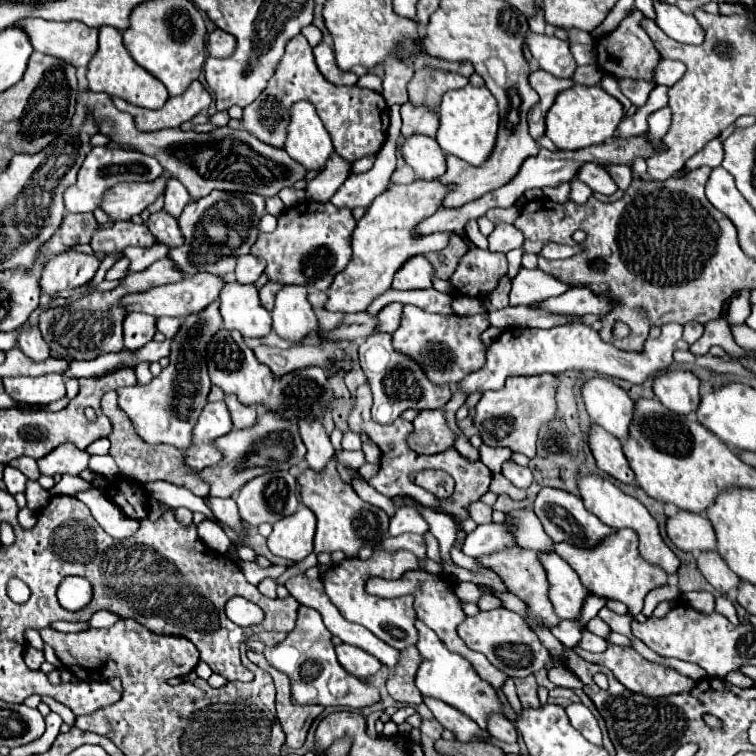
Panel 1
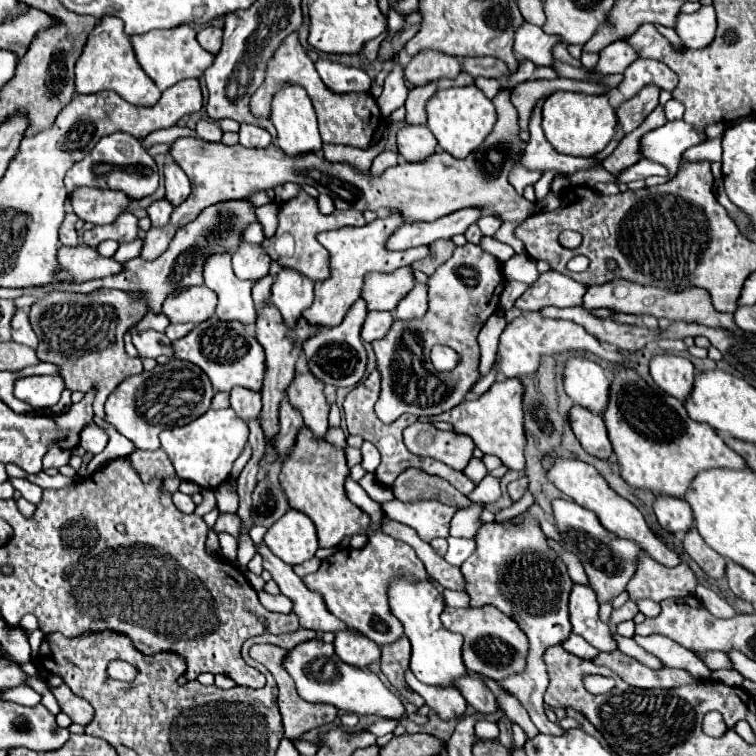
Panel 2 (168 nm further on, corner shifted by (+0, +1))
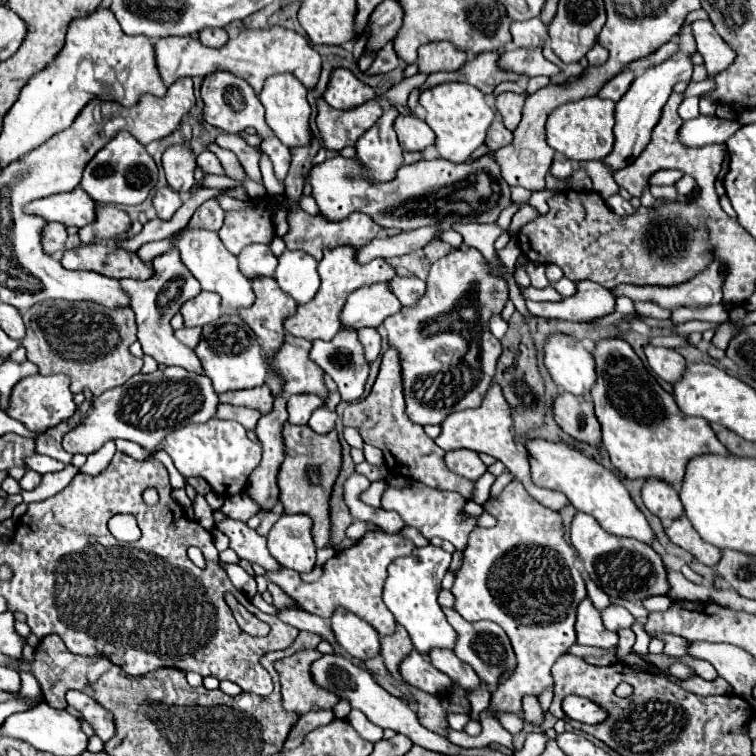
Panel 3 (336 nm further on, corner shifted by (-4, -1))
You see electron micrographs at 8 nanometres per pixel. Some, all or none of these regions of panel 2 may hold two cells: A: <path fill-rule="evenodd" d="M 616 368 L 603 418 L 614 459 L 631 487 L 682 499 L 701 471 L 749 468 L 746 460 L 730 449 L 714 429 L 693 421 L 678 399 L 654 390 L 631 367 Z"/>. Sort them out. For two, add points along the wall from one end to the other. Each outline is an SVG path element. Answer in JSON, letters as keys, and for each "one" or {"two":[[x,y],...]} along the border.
{"A":"one"}

